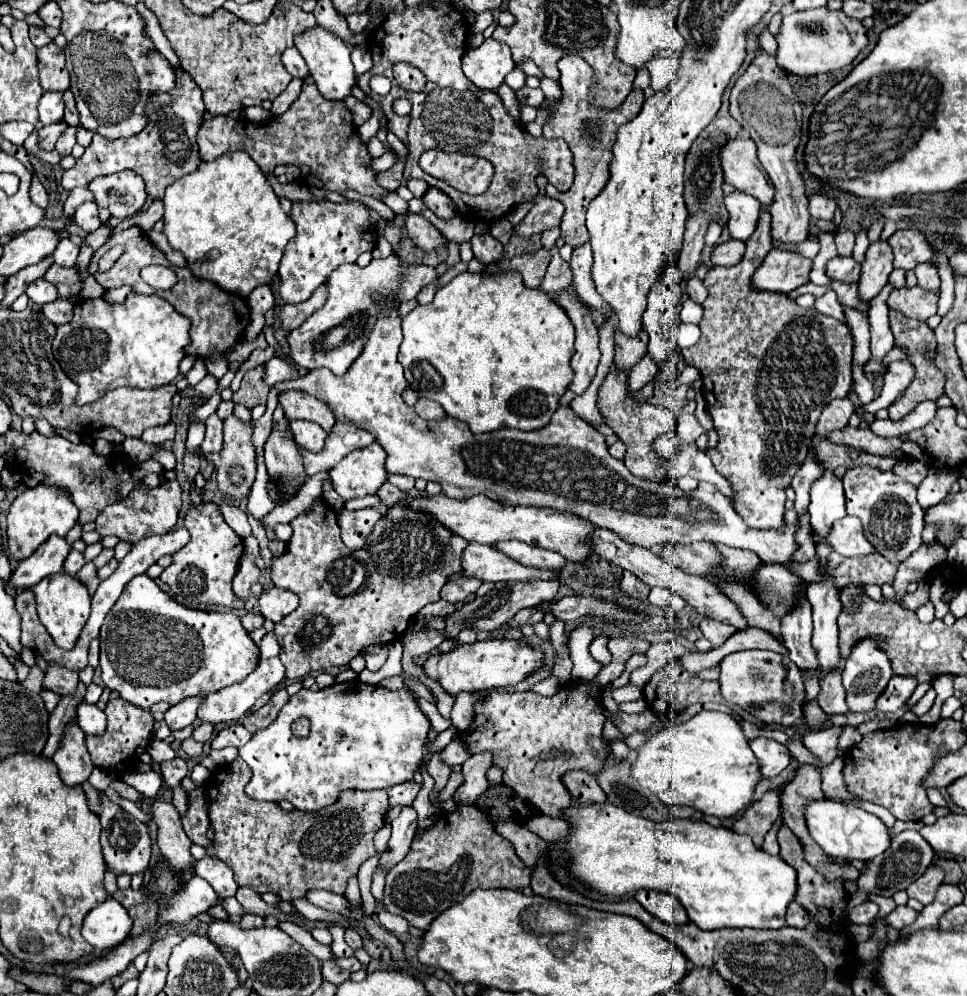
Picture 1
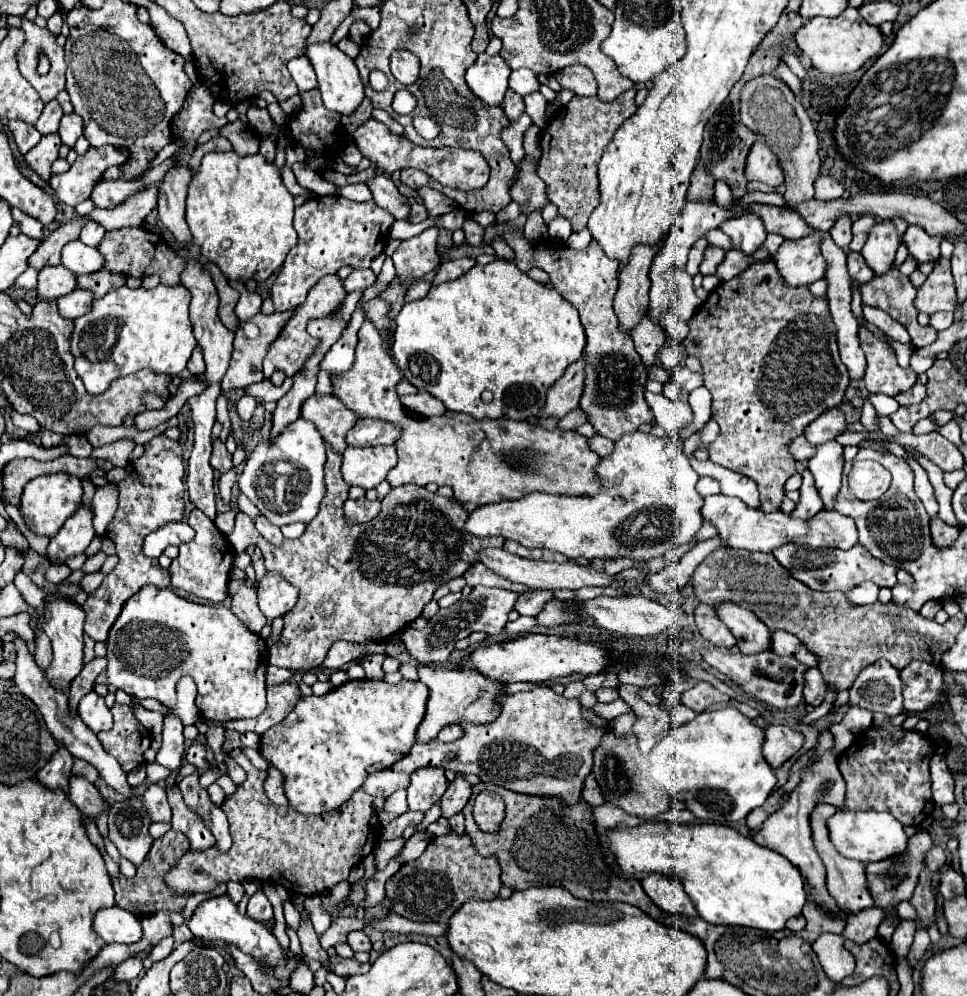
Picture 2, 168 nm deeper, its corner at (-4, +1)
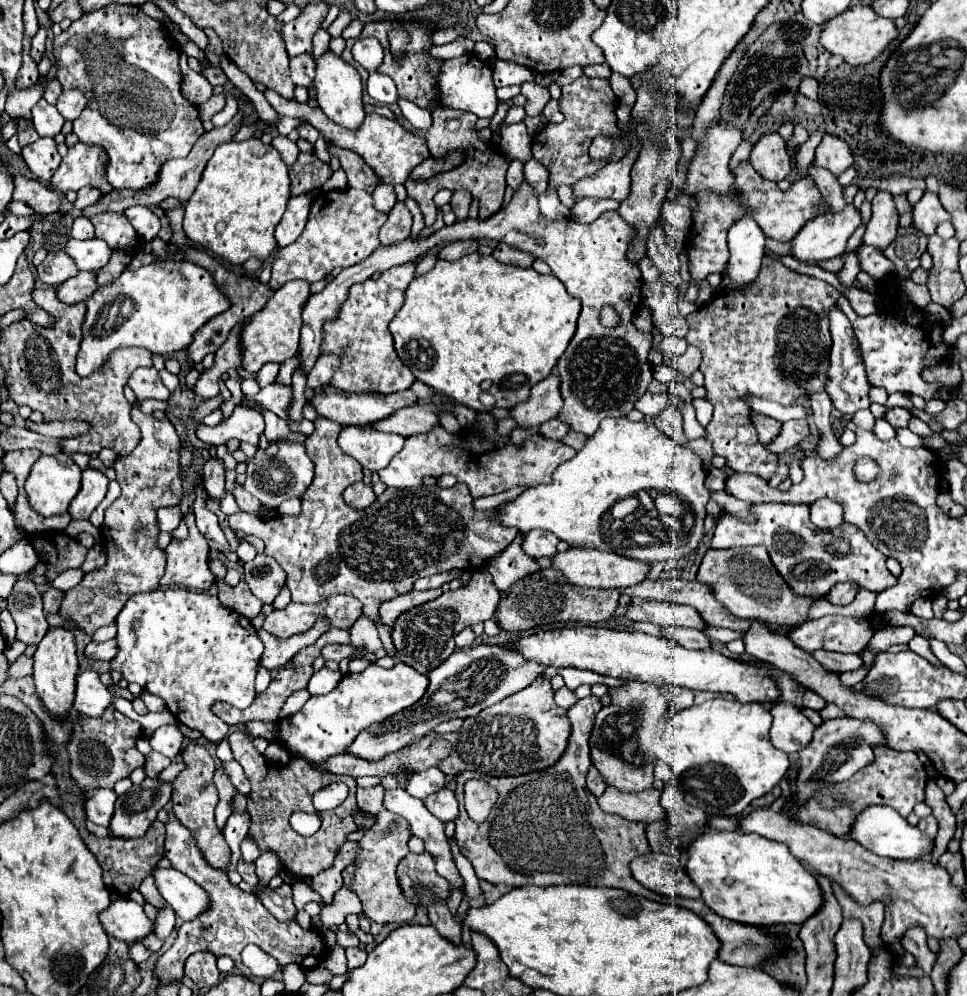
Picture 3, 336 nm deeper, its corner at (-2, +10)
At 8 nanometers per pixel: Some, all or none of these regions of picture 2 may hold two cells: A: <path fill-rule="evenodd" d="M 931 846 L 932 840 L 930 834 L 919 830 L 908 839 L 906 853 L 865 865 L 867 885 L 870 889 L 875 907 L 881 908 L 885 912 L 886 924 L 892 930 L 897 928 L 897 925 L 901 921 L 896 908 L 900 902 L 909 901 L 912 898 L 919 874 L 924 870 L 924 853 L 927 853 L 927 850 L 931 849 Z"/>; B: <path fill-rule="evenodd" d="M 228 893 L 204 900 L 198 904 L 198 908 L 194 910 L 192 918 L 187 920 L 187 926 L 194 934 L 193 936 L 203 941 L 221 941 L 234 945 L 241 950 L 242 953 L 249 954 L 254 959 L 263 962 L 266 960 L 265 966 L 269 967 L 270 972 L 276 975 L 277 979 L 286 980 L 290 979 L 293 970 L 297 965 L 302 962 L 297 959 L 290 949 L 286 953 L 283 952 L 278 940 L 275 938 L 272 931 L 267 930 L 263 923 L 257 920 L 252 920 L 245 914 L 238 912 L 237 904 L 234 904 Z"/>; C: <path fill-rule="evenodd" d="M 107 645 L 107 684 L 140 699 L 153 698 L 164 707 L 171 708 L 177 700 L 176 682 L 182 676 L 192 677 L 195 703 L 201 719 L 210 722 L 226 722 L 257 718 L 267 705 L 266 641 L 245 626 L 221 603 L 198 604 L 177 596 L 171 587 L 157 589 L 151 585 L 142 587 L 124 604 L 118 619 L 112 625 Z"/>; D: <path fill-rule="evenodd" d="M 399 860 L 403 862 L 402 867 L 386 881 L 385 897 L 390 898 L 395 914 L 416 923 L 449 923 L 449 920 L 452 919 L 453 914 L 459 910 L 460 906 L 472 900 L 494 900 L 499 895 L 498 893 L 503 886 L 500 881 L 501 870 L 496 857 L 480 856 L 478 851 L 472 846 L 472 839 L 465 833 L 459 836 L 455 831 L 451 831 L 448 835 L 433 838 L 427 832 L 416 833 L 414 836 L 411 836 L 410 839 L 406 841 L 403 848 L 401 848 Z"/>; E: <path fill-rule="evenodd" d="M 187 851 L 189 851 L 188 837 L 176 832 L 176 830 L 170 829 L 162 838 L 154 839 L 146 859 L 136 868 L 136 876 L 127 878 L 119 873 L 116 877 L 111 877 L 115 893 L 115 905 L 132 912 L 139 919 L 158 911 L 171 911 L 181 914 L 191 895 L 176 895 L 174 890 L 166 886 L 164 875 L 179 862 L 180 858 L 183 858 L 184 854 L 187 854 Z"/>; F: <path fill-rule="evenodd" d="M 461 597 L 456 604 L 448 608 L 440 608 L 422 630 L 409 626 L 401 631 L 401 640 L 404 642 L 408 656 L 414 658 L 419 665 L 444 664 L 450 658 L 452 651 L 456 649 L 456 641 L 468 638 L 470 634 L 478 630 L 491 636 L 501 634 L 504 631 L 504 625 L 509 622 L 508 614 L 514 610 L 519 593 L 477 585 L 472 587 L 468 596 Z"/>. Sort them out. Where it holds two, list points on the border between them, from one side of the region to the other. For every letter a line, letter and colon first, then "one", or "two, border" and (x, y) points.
A: one
B: one
C: one
D: two, border (432, 838), (417, 858), (403, 863)
E: one
F: one

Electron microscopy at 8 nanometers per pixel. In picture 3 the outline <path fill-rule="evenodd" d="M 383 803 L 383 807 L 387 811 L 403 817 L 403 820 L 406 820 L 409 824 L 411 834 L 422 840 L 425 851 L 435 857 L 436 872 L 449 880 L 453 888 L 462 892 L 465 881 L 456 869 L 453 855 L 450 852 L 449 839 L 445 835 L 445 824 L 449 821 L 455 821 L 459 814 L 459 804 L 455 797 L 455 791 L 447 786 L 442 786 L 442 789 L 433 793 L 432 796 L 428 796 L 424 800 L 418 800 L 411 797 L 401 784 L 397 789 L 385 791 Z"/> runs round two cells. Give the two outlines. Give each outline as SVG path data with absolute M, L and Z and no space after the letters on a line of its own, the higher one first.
M402 784L397 789L385 791L383 798L383 807L394 814L403 817L403 820L407 821L411 834L415 837L418 837L419 840L422 840L423 845L425 846L425 851L432 854L435 857L436 872L445 879L449 880L449 883L453 888L457 888L461 892L465 881L463 881L458 869L456 869L455 862L453 861L453 855L450 852L449 839L445 835L445 823L438 820L438 817L435 817L430 810L426 808L426 804L423 803L423 800L415 799L411 797L406 790L403 788Z
M447 786L433 793L423 800L430 813L438 817L439 821L447 823L455 821L459 814L459 804L455 797L455 791Z

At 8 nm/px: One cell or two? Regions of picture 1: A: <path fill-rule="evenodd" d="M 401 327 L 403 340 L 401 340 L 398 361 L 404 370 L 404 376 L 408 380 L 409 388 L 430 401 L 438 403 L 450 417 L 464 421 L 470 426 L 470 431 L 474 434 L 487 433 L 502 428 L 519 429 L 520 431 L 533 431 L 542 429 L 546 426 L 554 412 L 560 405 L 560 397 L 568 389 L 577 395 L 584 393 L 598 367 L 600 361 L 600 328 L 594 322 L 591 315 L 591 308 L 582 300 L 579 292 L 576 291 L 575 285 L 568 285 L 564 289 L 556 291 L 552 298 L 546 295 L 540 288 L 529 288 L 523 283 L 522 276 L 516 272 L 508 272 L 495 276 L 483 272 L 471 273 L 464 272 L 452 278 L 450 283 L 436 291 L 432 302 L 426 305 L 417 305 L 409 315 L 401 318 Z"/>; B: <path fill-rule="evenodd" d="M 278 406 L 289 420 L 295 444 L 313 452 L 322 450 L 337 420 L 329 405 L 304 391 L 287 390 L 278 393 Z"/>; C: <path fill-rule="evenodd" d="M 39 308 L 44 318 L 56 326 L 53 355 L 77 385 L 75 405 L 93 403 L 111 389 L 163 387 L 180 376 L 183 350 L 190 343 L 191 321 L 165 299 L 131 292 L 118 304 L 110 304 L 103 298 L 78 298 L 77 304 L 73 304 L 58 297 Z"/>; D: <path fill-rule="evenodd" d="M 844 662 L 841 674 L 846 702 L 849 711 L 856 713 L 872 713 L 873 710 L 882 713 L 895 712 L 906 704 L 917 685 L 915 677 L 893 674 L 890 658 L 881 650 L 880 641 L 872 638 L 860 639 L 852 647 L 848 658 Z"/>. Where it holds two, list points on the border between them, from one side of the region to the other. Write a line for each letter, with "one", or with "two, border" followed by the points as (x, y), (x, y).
A: two, border (550, 298), (565, 312), (575, 329), (574, 351), (569, 361), (572, 370), (569, 388)
B: two, border (289, 420), (304, 419), (314, 421), (328, 432)
C: two, border (75, 304), (71, 318), (65, 323), (56, 326)
D: two, border (893, 674), (882, 692), (875, 699), (873, 709)

